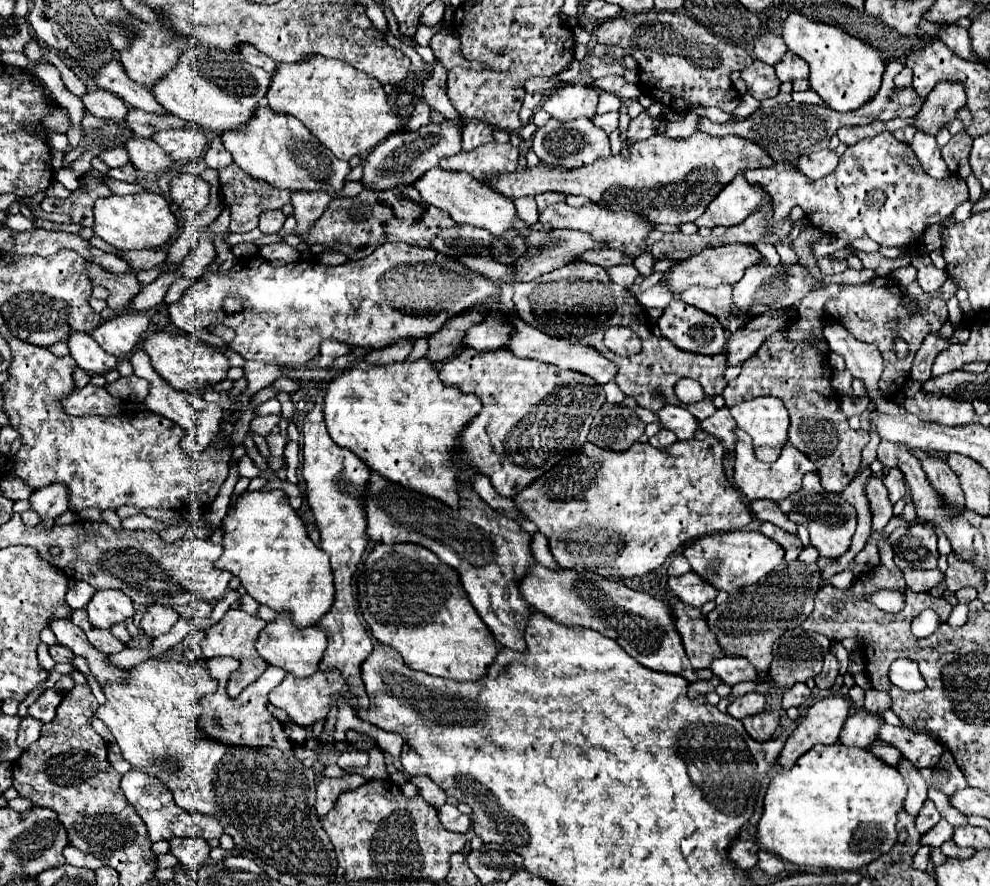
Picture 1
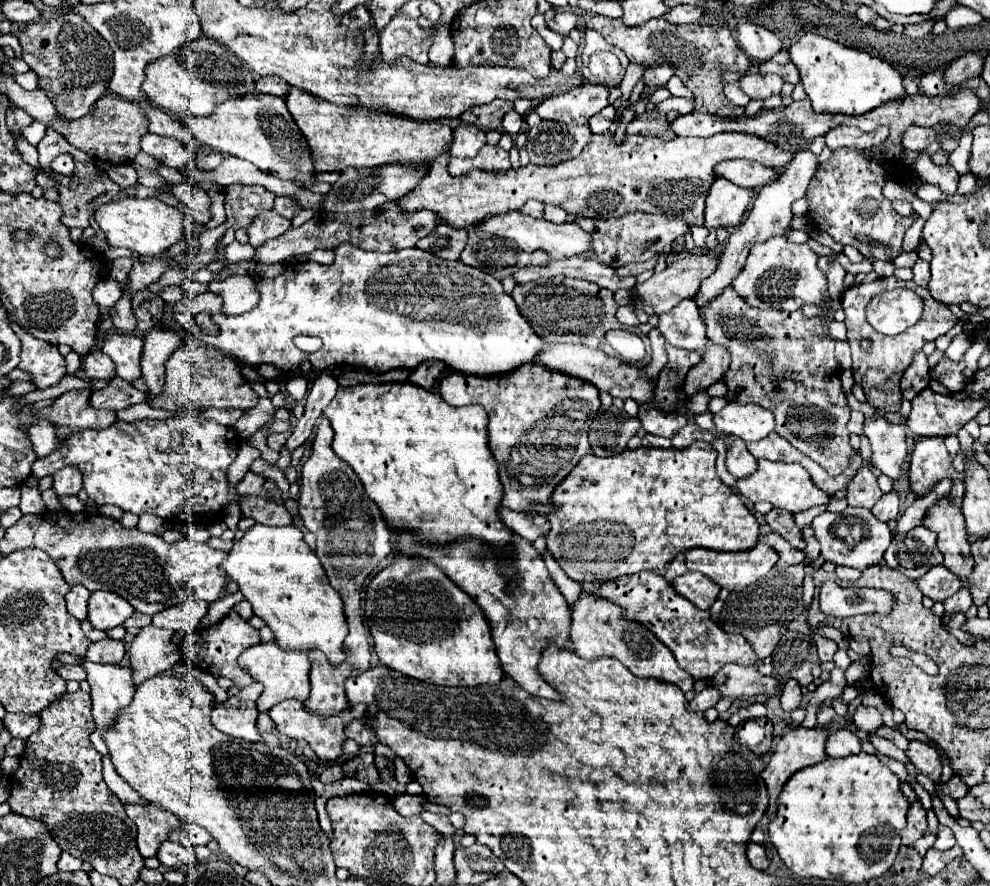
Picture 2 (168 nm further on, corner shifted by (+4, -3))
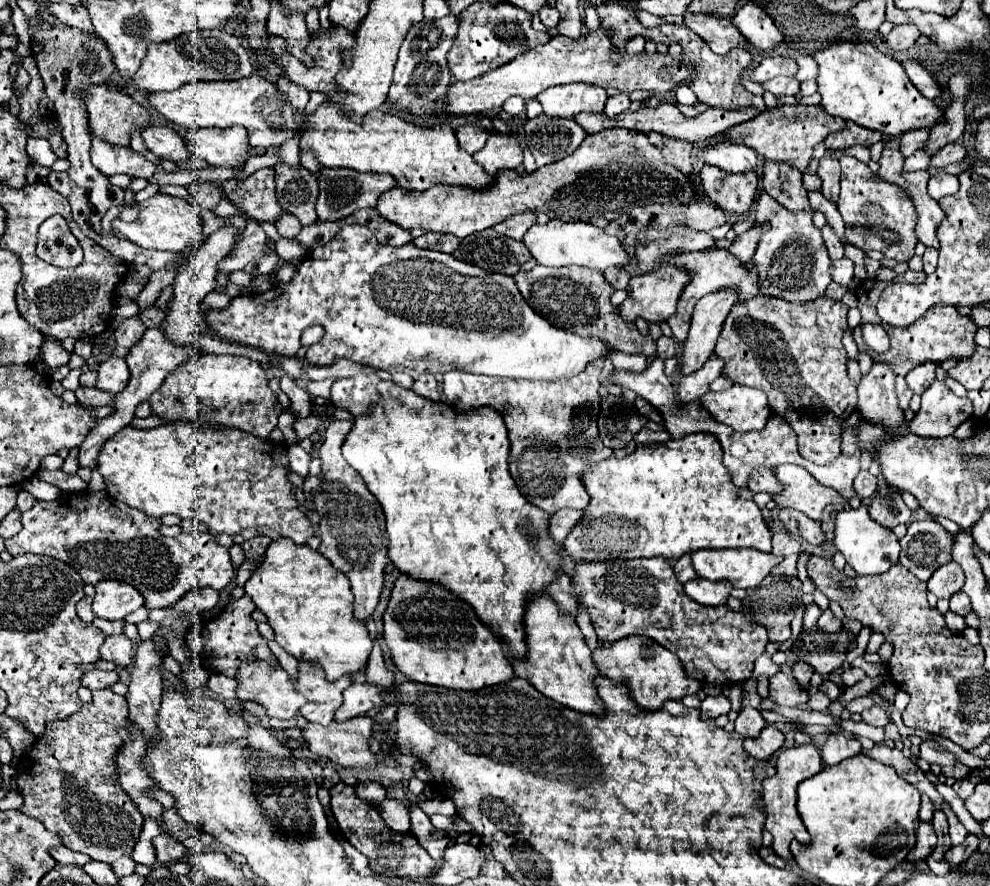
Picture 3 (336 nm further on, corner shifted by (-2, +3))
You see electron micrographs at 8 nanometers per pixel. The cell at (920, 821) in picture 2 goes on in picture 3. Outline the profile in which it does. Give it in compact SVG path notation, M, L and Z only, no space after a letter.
M921 822L919 828L917 828L917 846L909 852L907 860L915 862L915 864L923 862L935 850L935 844L937 844L937 836L935 836L933 826Z

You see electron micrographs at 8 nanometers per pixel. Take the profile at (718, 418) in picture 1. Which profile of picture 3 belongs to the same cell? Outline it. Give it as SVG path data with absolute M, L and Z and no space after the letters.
M755 468L755 472L751 474L751 480L749 480L749 490L751 492L767 492L767 494L773 496L773 494L783 492L783 486L771 474L771 470L767 470L767 468Z

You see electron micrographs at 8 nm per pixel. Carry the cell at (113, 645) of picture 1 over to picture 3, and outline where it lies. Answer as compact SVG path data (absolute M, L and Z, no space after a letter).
M125 634L107 636L107 640L101 646L101 658L125 668L131 664L131 650L133 650L133 642Z

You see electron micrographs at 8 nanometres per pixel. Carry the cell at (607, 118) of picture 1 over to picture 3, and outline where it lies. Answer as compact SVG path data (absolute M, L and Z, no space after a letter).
M617 94L617 96L613 96L613 98L607 100L607 104L605 104L605 114L607 114L607 116L617 116L617 114L625 112L629 106L631 106L629 94Z

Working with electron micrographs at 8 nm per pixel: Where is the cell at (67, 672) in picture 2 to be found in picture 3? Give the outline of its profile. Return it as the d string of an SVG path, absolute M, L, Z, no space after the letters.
M91 670L91 672L85 672L85 676L83 676L83 686L89 688L89 690L103 690L103 688L111 688L117 680L119 680L117 672Z

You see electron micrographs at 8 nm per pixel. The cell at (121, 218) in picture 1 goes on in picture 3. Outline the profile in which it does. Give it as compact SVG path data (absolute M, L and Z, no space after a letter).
M161 192L139 204L139 218L135 222L127 224L127 222L121 222L119 218L115 218L113 228L117 228L125 238L139 244L141 248L183 252L185 248L197 250L205 244L203 220L201 220L199 208L189 204L183 198L175 198L175 196L169 196L169 194L161 194Z

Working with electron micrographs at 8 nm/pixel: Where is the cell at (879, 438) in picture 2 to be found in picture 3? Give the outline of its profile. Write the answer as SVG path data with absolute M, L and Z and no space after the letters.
M873 362L871 370L861 378L859 408L863 418L871 424L879 424L887 432L897 432L903 422L903 410L895 394L895 374L887 362Z

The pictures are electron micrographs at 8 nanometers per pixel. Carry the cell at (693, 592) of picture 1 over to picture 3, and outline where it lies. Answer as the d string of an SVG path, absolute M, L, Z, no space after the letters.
M703 578L691 580L685 584L685 594L703 606L721 606L731 596L731 584L727 582L709 582Z

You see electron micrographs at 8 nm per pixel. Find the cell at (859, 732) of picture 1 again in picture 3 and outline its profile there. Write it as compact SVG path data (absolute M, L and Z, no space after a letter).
M829 734L821 748L821 760L825 766L835 766L861 752L861 744L855 738L845 738L843 734Z

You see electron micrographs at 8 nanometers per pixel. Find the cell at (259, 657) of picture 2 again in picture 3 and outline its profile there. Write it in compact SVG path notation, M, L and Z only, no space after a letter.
M247 660L239 666L237 674L237 702L243 706L243 702L257 702L265 708L269 718L281 718L281 720L289 720L297 714L297 710L305 704L305 696L301 696L295 690L295 682L287 676L285 670L281 670L279 666L273 668L267 662L257 662L257 660Z

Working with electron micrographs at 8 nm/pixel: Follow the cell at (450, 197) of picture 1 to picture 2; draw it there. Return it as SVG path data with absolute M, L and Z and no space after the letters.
M519 210L509 212L509 214L495 214L493 218L485 218L485 222L481 222L481 226L473 226L473 230L481 230L481 232L489 232L489 234L495 234L495 236L501 236L501 238L515 240L515 244L525 252L545 250L555 260L585 254L591 248L589 246L589 234L583 232L577 224L573 224L573 222L553 224L553 222L543 220L543 218L541 220L531 218L531 216L527 216L527 214L519 212Z

